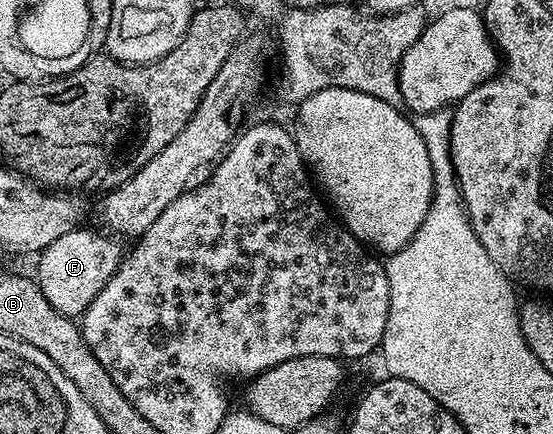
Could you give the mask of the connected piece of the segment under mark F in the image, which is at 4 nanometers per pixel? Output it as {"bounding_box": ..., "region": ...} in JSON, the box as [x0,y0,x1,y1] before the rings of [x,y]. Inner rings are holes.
{"bounding_box":[35,227,123,319],"region":[[[78,227],[67,231],[67,235],[59,235],[59,239],[42,249],[36,258],[35,280],[47,303],[51,303],[51,307],[55,307],[55,311],[63,316],[74,319],[80,318],[95,295],[103,291],[111,275],[115,275],[115,271],[121,266],[123,256],[123,249],[116,245],[118,242],[112,236],[104,232],[92,233],[85,228]]]}

